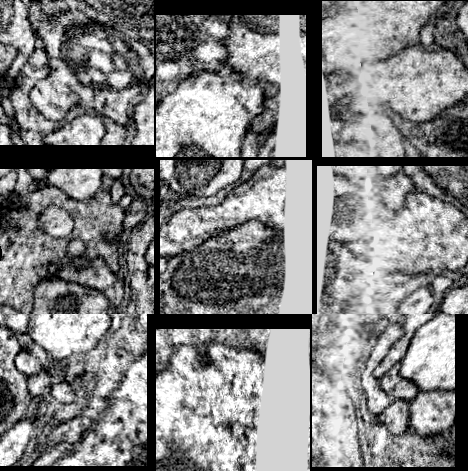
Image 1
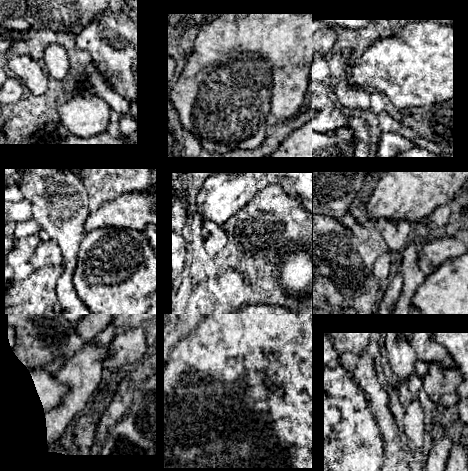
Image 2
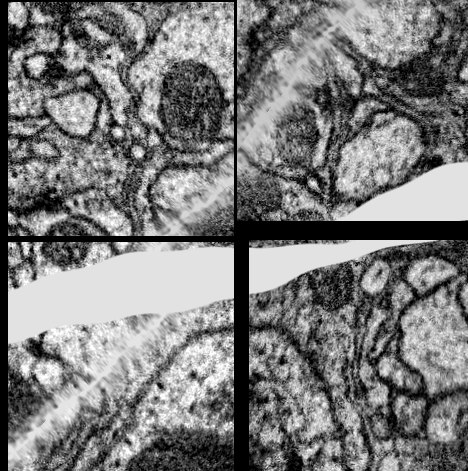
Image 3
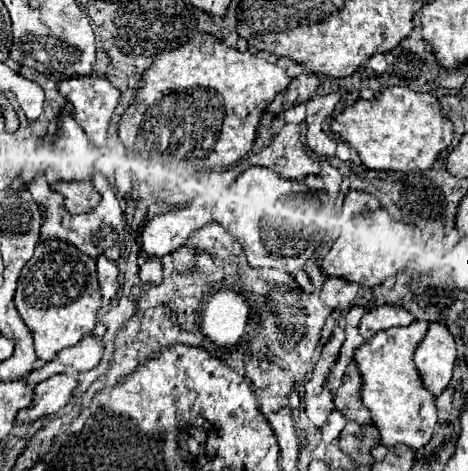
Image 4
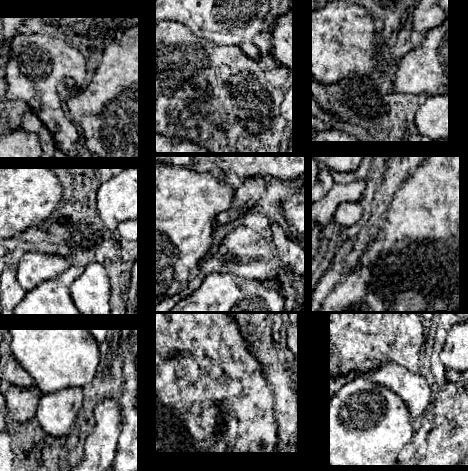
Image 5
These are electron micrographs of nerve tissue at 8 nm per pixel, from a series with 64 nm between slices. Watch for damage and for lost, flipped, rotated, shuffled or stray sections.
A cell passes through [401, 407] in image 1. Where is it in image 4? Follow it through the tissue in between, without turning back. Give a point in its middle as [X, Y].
[359, 441]

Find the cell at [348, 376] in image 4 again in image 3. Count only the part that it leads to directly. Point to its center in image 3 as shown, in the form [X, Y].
[389, 366]

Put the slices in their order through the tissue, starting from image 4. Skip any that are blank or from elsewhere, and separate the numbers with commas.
4, 2, 5, 3, 1

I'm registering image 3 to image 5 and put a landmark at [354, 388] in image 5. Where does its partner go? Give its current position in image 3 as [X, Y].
[60, 215]

